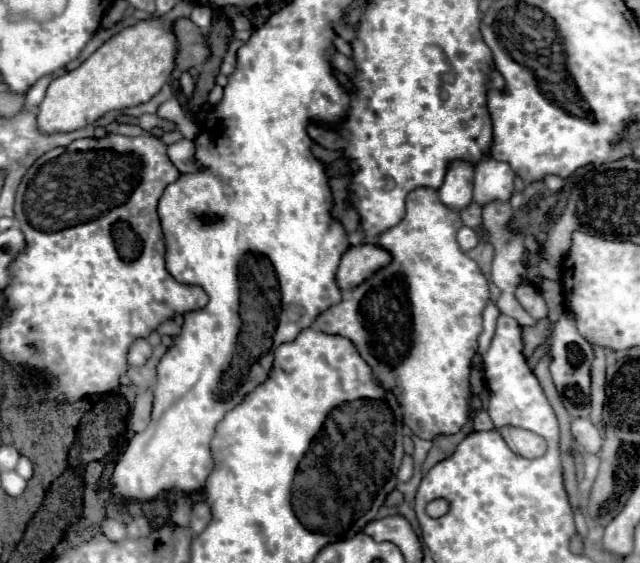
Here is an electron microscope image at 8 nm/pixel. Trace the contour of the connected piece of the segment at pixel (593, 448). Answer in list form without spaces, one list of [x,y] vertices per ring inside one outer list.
[[[574,418],[572,420],[572,434],[578,440],[578,444],[582,444],[586,448],[586,452],[596,454],[598,448],[602,446],[600,432],[596,430],[596,426],[588,418]]]

